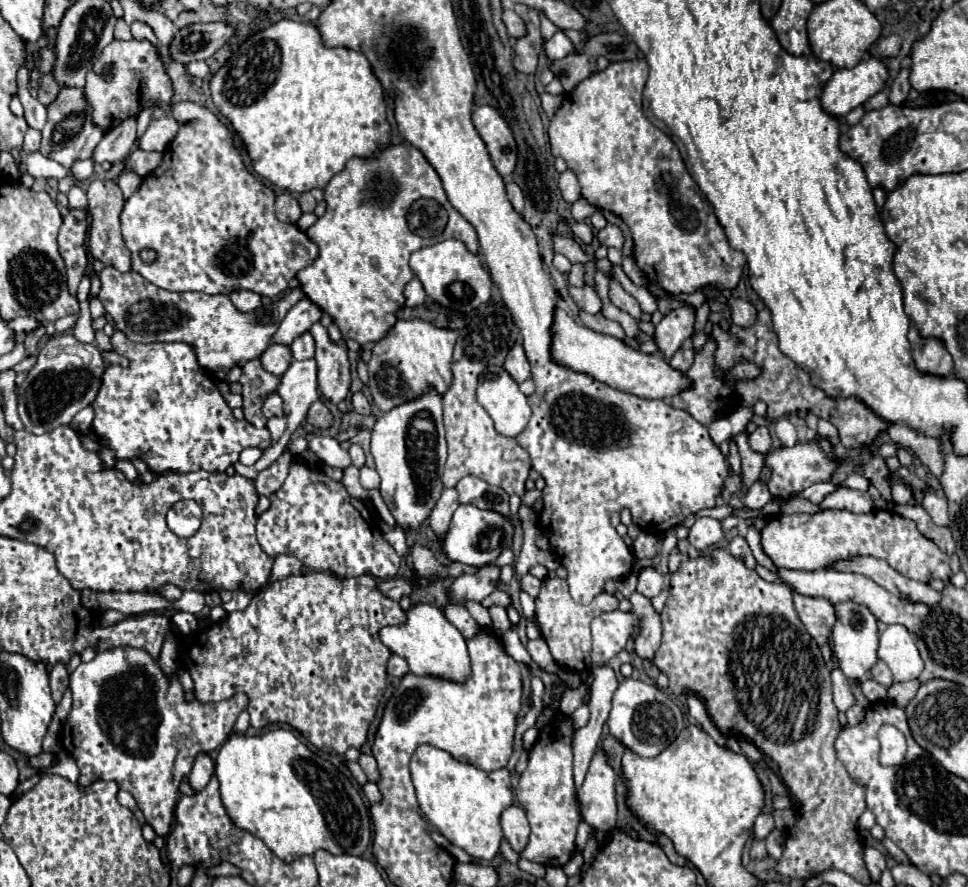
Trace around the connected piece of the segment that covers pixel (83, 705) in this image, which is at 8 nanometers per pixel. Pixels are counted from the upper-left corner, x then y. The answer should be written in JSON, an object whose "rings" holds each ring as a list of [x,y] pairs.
{"rings":[[[112,647],[96,653],[90,663],[80,663],[80,667],[70,673],[70,691],[72,709],[62,725],[62,745],[80,767],[78,783],[86,787],[96,779],[116,781],[120,789],[136,799],[146,823],[162,837],[168,835],[174,819],[178,785],[182,777],[190,773],[196,755],[202,751],[210,753],[222,745],[234,731],[236,717],[248,703],[244,693],[220,703],[200,703],[198,699],[186,701],[178,675],[164,675],[160,663],[144,649],[136,647]]]}

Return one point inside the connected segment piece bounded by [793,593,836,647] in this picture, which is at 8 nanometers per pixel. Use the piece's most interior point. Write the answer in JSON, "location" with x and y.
{"location":[818,617]}

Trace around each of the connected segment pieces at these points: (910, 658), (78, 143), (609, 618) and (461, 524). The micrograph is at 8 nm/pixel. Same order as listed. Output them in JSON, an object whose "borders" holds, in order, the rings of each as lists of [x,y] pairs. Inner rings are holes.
{"borders":[[[[888,625],[880,635],[878,657],[890,667],[894,683],[916,679],[924,669],[918,647],[904,625]]],[[[68,87],[48,107],[48,121],[46,121],[46,127],[42,129],[40,153],[48,155],[52,161],[56,161],[56,163],[60,163],[64,167],[72,167],[72,163],[76,159],[92,159],[94,149],[100,143],[100,139],[102,139],[102,131],[96,125],[92,125],[92,121],[90,121],[90,105],[84,101],[82,89]],[[54,133],[62,133],[64,135],[64,143],[62,145],[54,143]]],[[[620,609],[598,615],[592,621],[592,665],[604,665],[614,655],[618,655],[628,637],[636,637],[638,617],[634,613],[624,613]]],[[[460,505],[452,515],[446,535],[440,539],[440,547],[444,555],[454,563],[482,567],[486,563],[492,563],[504,549],[512,545],[512,535],[514,535],[514,527],[506,517],[494,511],[478,509],[474,505]]]]}

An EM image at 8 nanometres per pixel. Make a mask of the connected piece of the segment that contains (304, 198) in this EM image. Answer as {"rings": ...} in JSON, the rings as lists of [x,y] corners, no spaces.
{"rings":[[[312,189],[312,191],[302,193],[302,195],[300,195],[300,199],[298,199],[302,213],[312,213],[312,211],[314,211],[314,207],[322,201],[322,197],[324,197],[324,195],[322,195],[322,191],[320,191],[320,189]]]}

